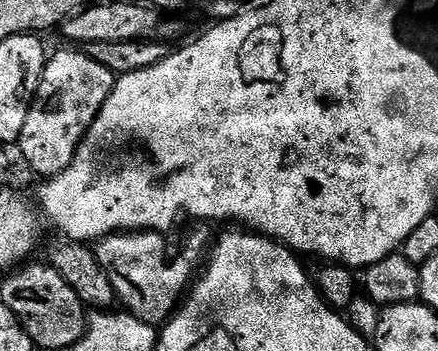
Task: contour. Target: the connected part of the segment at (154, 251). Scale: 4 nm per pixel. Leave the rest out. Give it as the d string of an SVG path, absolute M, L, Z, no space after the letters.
M201 229L190 235L189 242L182 247L181 253L169 257L165 250L165 239L165 233L126 231L102 237L95 245L97 261L105 268L107 279L111 279L111 287L117 292L117 301L125 304L122 306L134 317L154 327L174 316L211 245L208 231Z

